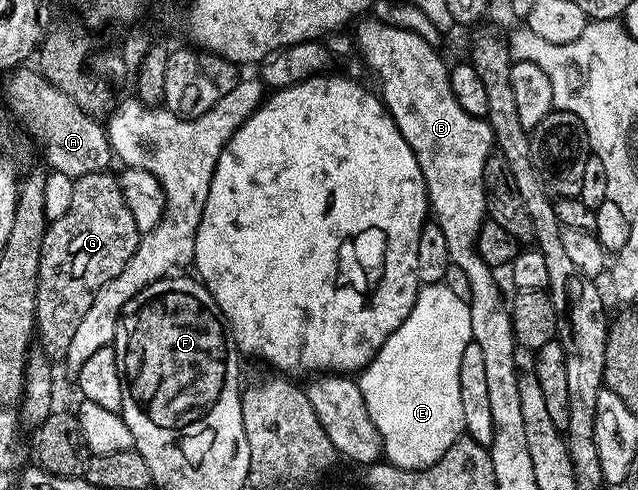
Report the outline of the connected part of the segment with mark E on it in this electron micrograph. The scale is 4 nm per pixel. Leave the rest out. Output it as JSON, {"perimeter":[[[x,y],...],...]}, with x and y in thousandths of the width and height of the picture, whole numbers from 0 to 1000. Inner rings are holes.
{"perimeter":[[[694,578],[666,582],[654,596],[652,616],[639,649],[602,694],[599,708],[583,727],[582,741],[563,755],[561,784],[567,798],[567,814],[574,814],[574,839],[580,843],[580,855],[602,906],[600,931],[607,947],[622,949],[632,957],[672,957],[676,949],[687,945],[687,937],[693,937],[693,929],[699,929],[699,920],[705,920],[705,912],[724,890],[727,849],[724,847],[724,798],[718,790],[718,747],[724,741],[724,716],[730,716],[730,708],[738,702],[741,702],[741,692],[734,616],[718,610],[718,604],[712,602],[712,596]]]}

